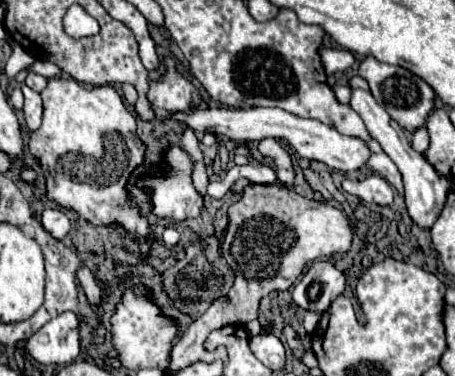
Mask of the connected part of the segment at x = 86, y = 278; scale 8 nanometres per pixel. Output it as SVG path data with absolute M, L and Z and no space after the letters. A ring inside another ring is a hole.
M81 267L81 269L77 271L77 279L79 279L81 287L85 289L89 303L97 305L97 303L99 303L99 295L101 295L101 289L99 289L97 281L93 279L93 275L91 275L91 269L89 269L89 267Z

